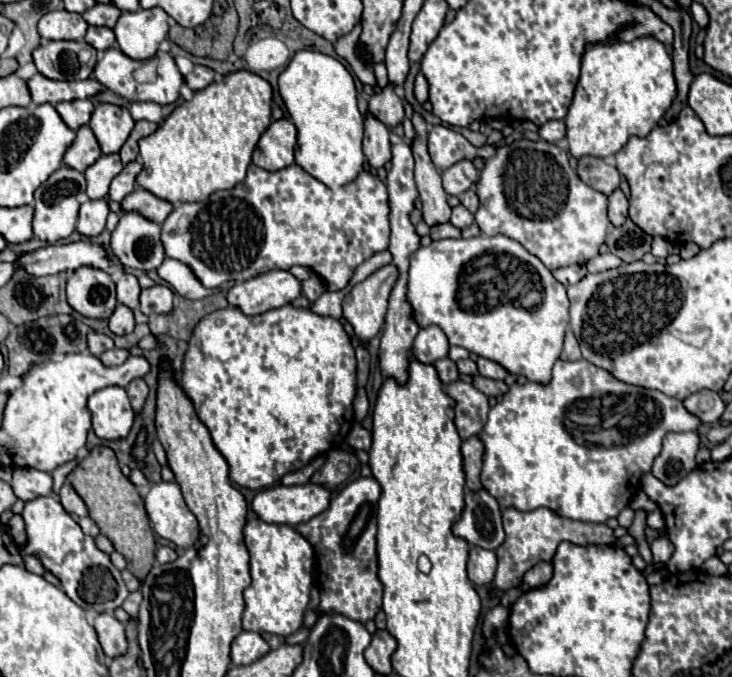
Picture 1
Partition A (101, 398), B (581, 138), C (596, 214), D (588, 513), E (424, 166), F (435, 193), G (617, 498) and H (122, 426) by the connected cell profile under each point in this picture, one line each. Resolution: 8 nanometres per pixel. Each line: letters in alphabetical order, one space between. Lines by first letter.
A H
B
C
D G
E F

